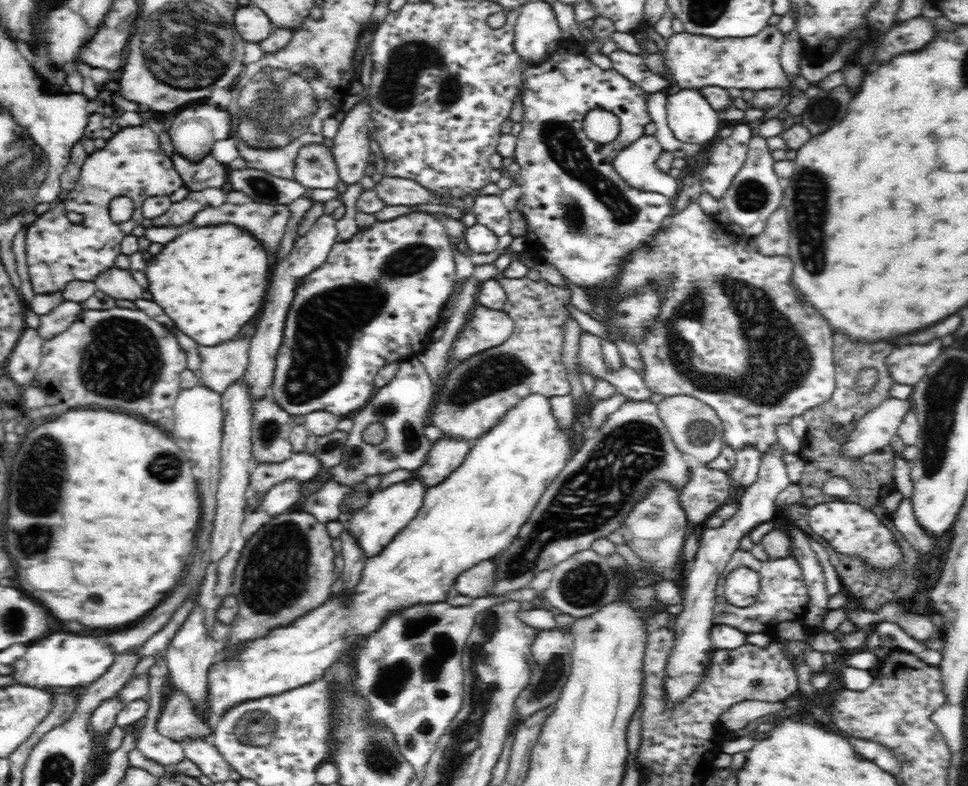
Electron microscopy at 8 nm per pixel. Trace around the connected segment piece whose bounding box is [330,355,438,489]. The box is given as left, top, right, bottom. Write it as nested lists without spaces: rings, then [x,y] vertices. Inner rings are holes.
[[[416,355],[402,358],[395,377],[386,386],[376,390],[366,408],[352,416],[353,428],[344,443],[341,461],[330,467],[332,480],[340,486],[354,489],[370,476],[382,476],[398,468],[415,473],[426,462],[432,446],[432,442],[424,435],[424,428],[437,385]],[[374,422],[382,423],[386,430],[385,441],[378,445],[368,444],[362,438],[362,432]]]

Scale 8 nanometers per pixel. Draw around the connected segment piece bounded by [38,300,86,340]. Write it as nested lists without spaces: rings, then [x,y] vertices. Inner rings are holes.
[[[65,300],[56,306],[50,314],[39,316],[38,331],[40,331],[40,335],[46,340],[55,334],[68,330],[68,327],[72,326],[72,322],[76,322],[81,314],[84,314],[85,309],[84,303]]]

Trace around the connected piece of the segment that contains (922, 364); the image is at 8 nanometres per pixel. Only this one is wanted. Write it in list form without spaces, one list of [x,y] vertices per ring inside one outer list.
[[[942,338],[896,346],[886,358],[886,368],[892,373],[894,382],[914,386],[926,376],[928,367],[944,349]]]

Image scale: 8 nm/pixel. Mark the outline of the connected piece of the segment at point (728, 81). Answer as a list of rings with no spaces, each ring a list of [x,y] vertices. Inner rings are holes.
[[[766,26],[766,29],[761,30],[758,35],[750,36],[747,38],[722,38],[722,39],[714,39],[711,37],[704,37],[704,36],[693,36],[684,32],[680,32],[680,34],[673,34],[670,38],[667,39],[668,44],[666,48],[664,48],[664,68],[670,72],[670,76],[672,76],[672,83],[679,86],[681,89],[690,89],[690,90],[702,90],[706,89],[707,87],[719,87],[719,88],[726,88],[739,93],[742,90],[762,90],[762,89],[776,89],[782,88],[786,89],[786,94],[790,94],[792,92],[793,84],[791,84],[789,77],[782,69],[780,65],[780,53],[782,45],[784,44],[785,35],[780,32],[777,26]]]

